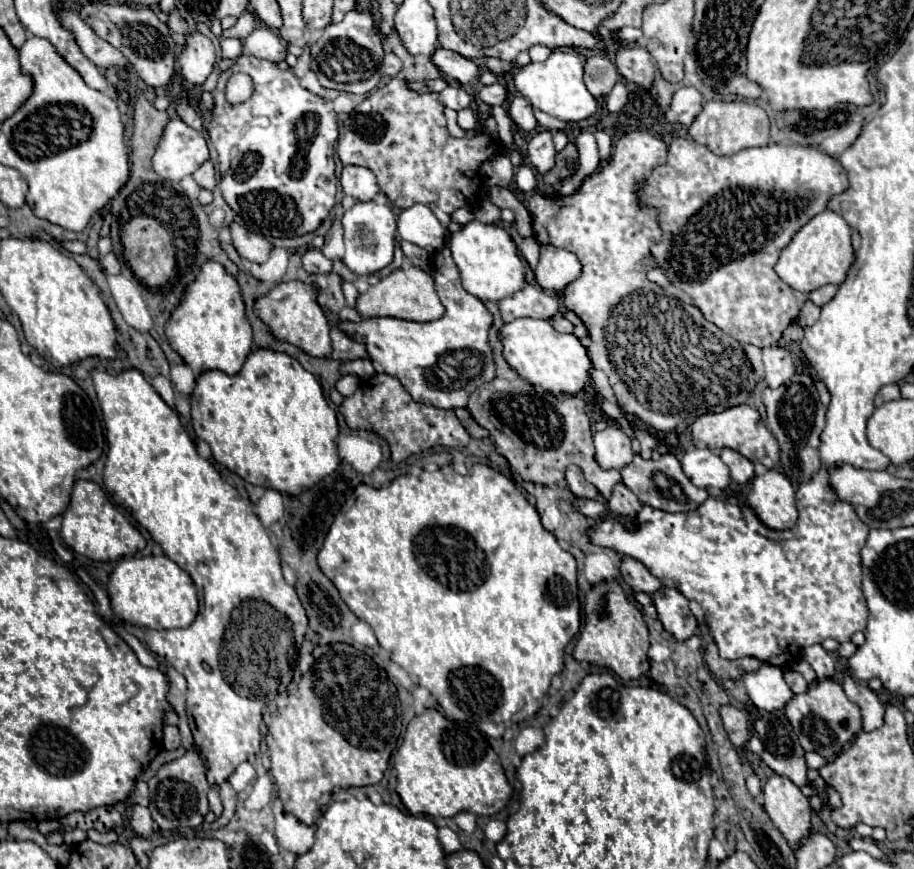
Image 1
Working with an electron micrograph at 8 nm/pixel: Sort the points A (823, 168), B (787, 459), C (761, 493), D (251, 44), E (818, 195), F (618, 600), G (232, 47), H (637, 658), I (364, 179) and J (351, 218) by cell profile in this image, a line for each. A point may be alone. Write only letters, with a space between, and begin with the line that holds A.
A E
B
C
D
F H
G
I
J

